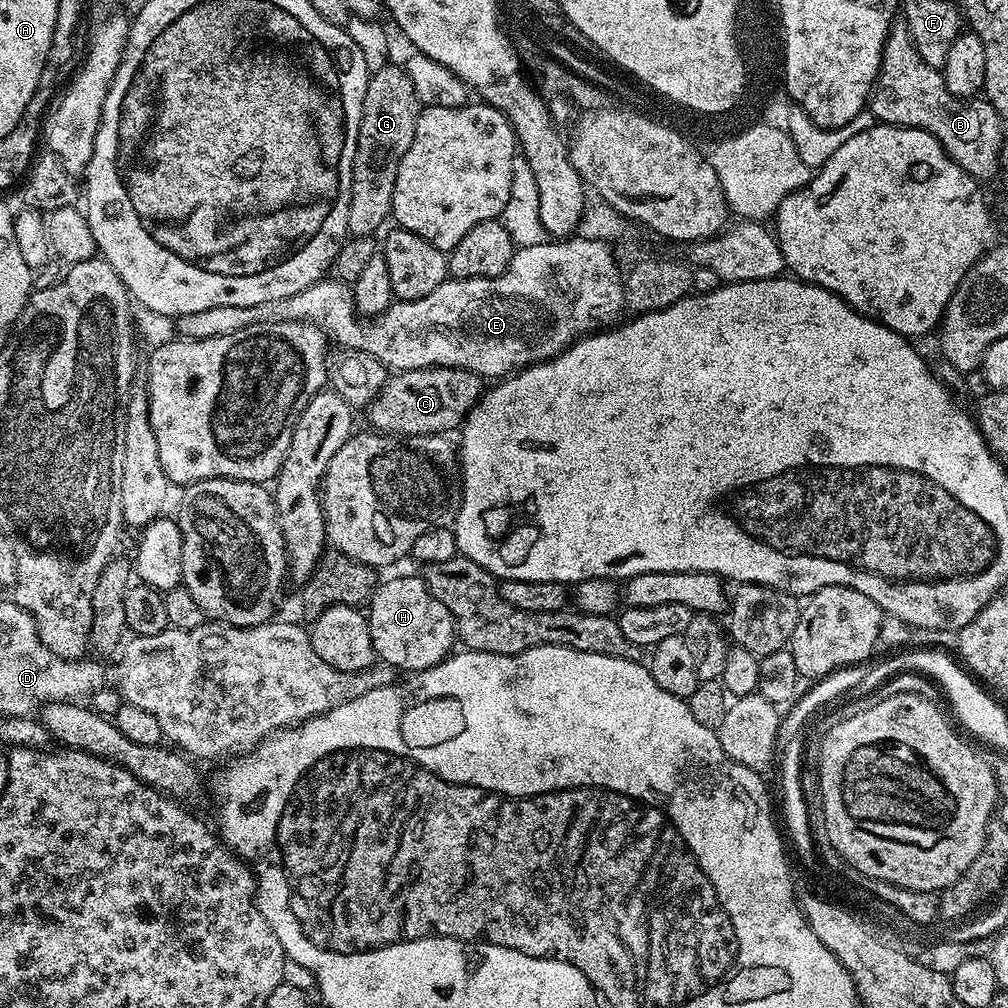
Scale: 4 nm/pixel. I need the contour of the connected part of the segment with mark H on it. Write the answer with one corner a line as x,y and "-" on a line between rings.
419,575
396,576
393,580
386,581
385,584
383,581
367,605
366,615
373,653
383,663
394,666
404,674
421,672
436,664
441,664
453,651
452,643
455,645
458,640
456,624
452,620
450,610
446,610
446,606
442,606
442,602
438,602
438,598
430,594
430,590
424,585

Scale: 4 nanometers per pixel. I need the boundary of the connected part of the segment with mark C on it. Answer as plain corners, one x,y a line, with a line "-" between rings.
415,368
389,375
374,399
366,405
373,429
390,436
435,436
459,429
480,402
485,381
465,368

